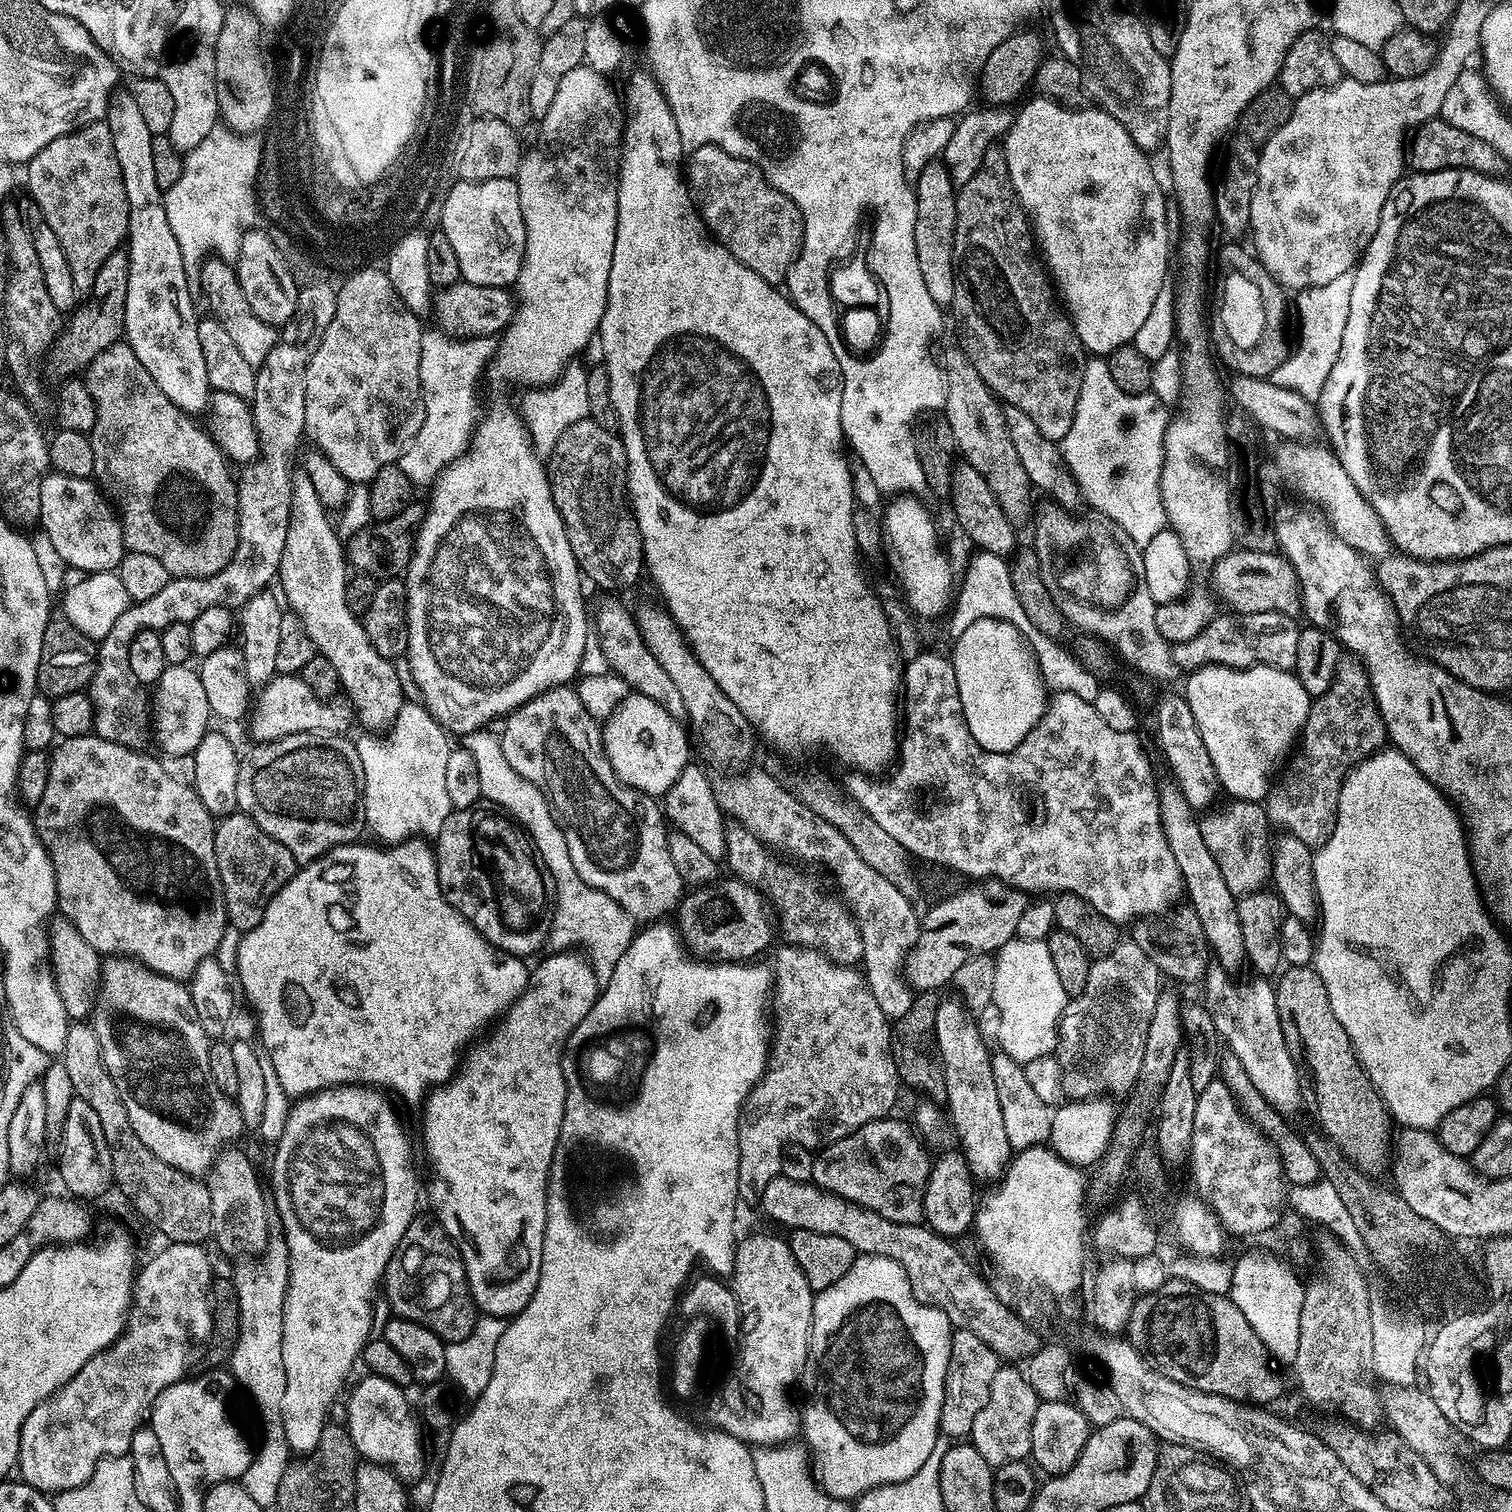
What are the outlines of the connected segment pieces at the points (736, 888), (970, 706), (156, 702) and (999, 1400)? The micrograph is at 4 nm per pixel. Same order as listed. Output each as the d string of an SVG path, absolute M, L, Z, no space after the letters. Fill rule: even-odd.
M735 878L727 879L689 891L674 913L674 927L680 943L688 956L701 962L734 964L755 961L759 952L767 950L772 932L774 936L774 924L764 897L751 884Z
M984 617L962 630L952 645L950 659L954 678L958 678L958 698L962 698L962 714L974 742L991 752L1014 750L1043 718L1050 703L1028 641L1010 621Z
M188 664L168 665L150 696L150 728L154 733L154 744L161 748L159 751L165 756L193 754L210 731L208 719L212 720L213 716L199 671Z
M1001 1366L998 1374L994 1374L994 1382L990 1382L990 1398L986 1398L986 1406L982 1406L978 1418L974 1418L970 1437L970 1443L988 1464L995 1466L1031 1457L1030 1430L1034 1426L1037 1403L1038 1397L1019 1367Z

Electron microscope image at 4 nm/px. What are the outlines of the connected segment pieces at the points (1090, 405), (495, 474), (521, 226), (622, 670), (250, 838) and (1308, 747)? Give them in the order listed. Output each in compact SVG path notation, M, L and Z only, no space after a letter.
M1092 358L1084 365L1084 377L1082 378L1082 390L1078 394L1078 406L1074 414L1074 422L1070 422L1070 430L1066 430L1063 440L1059 441L1058 447L1060 455L1064 458L1064 465L1068 467L1068 471L1072 473L1076 484L1080 488L1080 494L1083 503L1089 509L1106 514L1110 518L1114 518L1114 522L1118 522L1118 526L1122 526L1122 530L1126 530L1126 534L1130 534L1130 538L1134 538L1134 542L1141 546L1150 542L1154 535L1158 534L1166 528L1168 519L1164 513L1162 506L1162 498L1160 497L1160 474L1162 472L1162 462L1164 461L1164 435L1168 429L1170 419L1169 405L1163 404L1158 397L1151 391L1142 394L1126 394L1122 390L1118 390L1118 382L1114 382L1114 378L1110 378L1110 366L1107 359Z
M496 408L484 416L484 421L475 425L468 441L468 449L461 456L447 464L431 485L432 497L426 500L424 520L416 533L416 545L412 547L412 557L408 570L403 577L408 603L408 651L406 661L412 671L412 680L420 691L419 699L428 713L449 733L467 734L479 732L491 720L499 721L508 713L521 708L538 694L551 688L559 688L577 679L580 672L580 659L586 649L590 635L590 612L584 609L584 592L580 589L582 573L576 564L574 550L570 550L570 542L566 538L566 530L558 510L554 506L554 498L548 481L548 470L545 461L538 455L532 437L521 417L512 412L503 412Z
M459 179L443 193L439 231L450 238L458 257L461 281L474 286L508 288L520 276L526 250L526 222L522 218L522 202L518 198L515 179Z
M608 594L604 601L594 608L594 635L600 643L602 654L605 655L607 667L613 673L621 676L633 692L640 692L646 698L654 698L658 706L662 706L671 716L683 717L684 703L680 692L675 688L673 680L666 675L666 670L646 650L646 642L642 642L642 634L638 630L633 613L620 600L615 600L615 595Z
M239 810L232 811L217 823L214 854L229 925L233 929L236 927L240 934L254 930L254 926L262 922L262 914L266 914L266 906L274 894L278 894L288 879L296 875L296 859L290 850L286 850L286 846L282 846L282 842L270 838L270 834L266 834L266 830L262 830L254 818Z
M1340 659L1326 692L1311 701L1308 717L1298 737L1298 747L1275 777L1263 801L1269 825L1276 827L1277 824L1281 833L1310 846L1325 844L1334 830L1338 798L1349 772L1381 751L1388 740L1388 731L1376 705L1372 684L1368 681L1368 671L1359 659L1350 659Z

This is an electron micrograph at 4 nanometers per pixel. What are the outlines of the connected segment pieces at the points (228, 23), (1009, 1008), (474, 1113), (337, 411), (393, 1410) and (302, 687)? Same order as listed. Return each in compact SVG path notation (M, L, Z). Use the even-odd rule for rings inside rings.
M248 6L225 7L222 30L218 30L214 62L218 106L220 120L227 127L241 134L256 134L265 127L268 107L271 103L271 84L269 84L268 71L264 69L262 61L265 45L257 39L261 31L258 18Z
M1013 938L995 953L994 1012L1000 1015L999 1051L1021 1062L1051 1056L1056 1050L1056 1032L1070 997L1062 990L1054 971L1054 958L1043 940Z
M571 951L548 954L548 957L537 968L531 969L528 985L524 987L523 994L499 1017L500 1025L481 1044L473 1043L463 1053L454 1075L445 1079L443 1083L436 1084L423 1101L424 1152L428 1155L428 1200L432 1203L431 1211L446 1230L448 1237L456 1244L456 1249L460 1252L466 1270L468 1292L472 1296L472 1303L483 1315L501 1318L516 1316L530 1302L530 1298L538 1286L538 1278L542 1270L542 1238L546 1230L548 1175L552 1169L554 1150L558 1148L558 1134L565 1131L566 1128L564 1111L566 1110L568 1087L566 1078L562 1074L560 1060L566 1055L564 1044L570 1038L574 1026L578 1026L578 1022L582 1022L582 1018L586 1018L586 1014L590 1014L590 1006L594 1006L597 995L598 981L591 965L583 955L573 954Z
M371 266L364 268L361 270L360 276L356 276L355 280L352 280L352 283L348 284L347 288L338 288L334 318L330 318L330 326L326 326L326 334L322 334L322 342L318 346L318 350L314 350L314 358L310 358L310 366L306 366L306 418L304 419L304 431L307 439L310 438L316 443L313 444L315 451L321 452L326 458L330 458L330 462L334 462L337 470L353 486L359 486L359 484L361 486L367 485L374 478L374 474L378 474L378 470L382 470L382 466L390 466L397 463L404 449L410 446L410 442L414 442L414 434L418 434L418 430L422 430L424 395L422 394L420 371L418 370L420 337L422 335L420 319L421 317L417 313L409 310L406 302L402 302L402 298L398 298L398 290L394 290L394 282L390 282L387 271L383 267Z
M364 1374L350 1392L351 1388L345 1403L347 1422L344 1427L350 1434L351 1441L354 1442L357 1455L369 1463L390 1468L402 1481L411 1482L411 1480L420 1479L424 1472L424 1442L422 1440L424 1428L415 1409L408 1408L408 1400L404 1397L405 1389L394 1382L386 1382L386 1378Z
M275 675L259 689L260 697L255 697L250 708L248 728L252 731L253 741L268 744L271 740L281 740L299 732L331 733L340 724L336 712L325 701L320 700L299 675Z

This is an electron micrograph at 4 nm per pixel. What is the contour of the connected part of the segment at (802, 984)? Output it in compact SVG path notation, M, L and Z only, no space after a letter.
M783 946L776 952L776 966L774 965L774 987L770 992L770 1012L774 1017L774 1027L770 1032L770 1047L768 1050L768 1066L756 1083L752 1084L747 1096L744 1097L743 1107L740 1109L740 1125L738 1126L738 1186L740 1187L740 1200L755 1201L758 1190L770 1183L775 1176L781 1175L780 1161L788 1141L793 1139L795 1132L804 1132L802 1143L805 1147L816 1150L825 1143L824 1116L832 1116L828 1120L829 1141L841 1140L858 1130L866 1122L878 1120L889 1115L888 1112L896 1104L896 1095L902 1092L900 1076L896 1073L896 1059L892 1056L893 1025L882 1014L878 1002L874 1002L874 994L855 967L846 964L836 964L816 948L801 948L799 946Z

